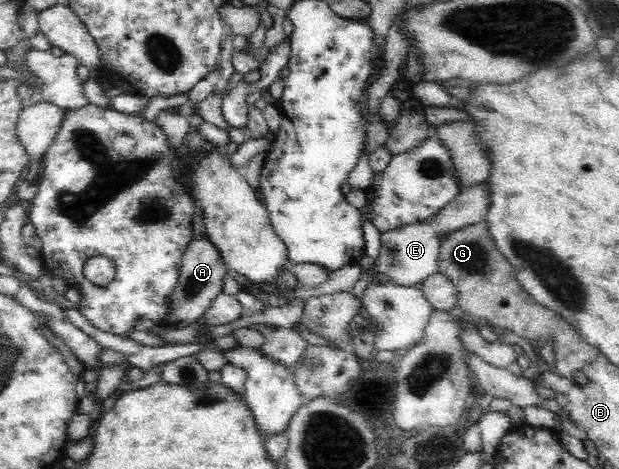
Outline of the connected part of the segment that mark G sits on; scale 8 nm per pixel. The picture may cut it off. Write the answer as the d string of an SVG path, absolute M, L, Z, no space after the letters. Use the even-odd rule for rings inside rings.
M486 220L467 225L441 241L438 271L457 287L457 306L467 317L499 326L501 329L509 328L517 336L527 338L531 344L538 342L543 346L553 340L555 373L559 376L573 381L573 374L582 370L585 364L589 364L600 353L599 349L587 344L580 337L570 322L559 317L548 306L537 302L523 289L515 277L515 267L497 249Z

